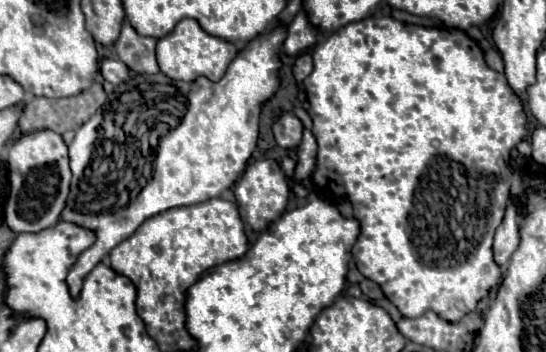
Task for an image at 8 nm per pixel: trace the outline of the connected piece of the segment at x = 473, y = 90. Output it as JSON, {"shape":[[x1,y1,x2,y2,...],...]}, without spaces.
{"shape":[[370,16,370,18,350,22,342,28,338,28,338,32,324,38,324,42,320,40,314,46,312,56,314,56,314,70,306,78,304,88,306,88,308,102,310,102,312,134,318,142,316,168,310,176,314,192,328,202,344,200,344,198,350,200,350,204,354,208,354,218,360,224,360,234,352,248,352,258,356,262,356,268,384,290,386,298,402,312,402,316,418,318,426,310,434,310,444,320,458,322,464,314,474,310,476,304,488,294,488,290,492,286,498,286,498,282,502,278,500,268,492,258,492,236,504,218,506,202,510,198,510,186,512,186,510,184,512,170,508,164,510,150,514,146,518,146,522,140,526,140,526,136,528,136,526,112,522,108,520,98,514,94,510,84,506,84,506,76,498,74,484,62,484,54,482,54,480,46,476,44,476,40,472,40,462,30,424,28,424,26,416,26,416,24,404,24,394,18,386,18,386,16]]}

